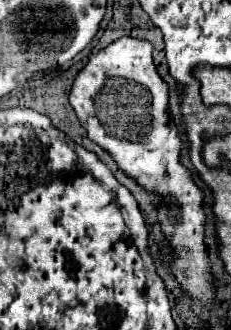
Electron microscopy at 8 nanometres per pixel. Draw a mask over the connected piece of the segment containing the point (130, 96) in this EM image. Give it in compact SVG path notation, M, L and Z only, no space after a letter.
M121 37L113 41L109 47L91 57L89 63L79 71L69 95L69 103L75 109L81 125L87 129L89 139L109 151L127 175L137 179L137 183L147 191L161 195L165 201L179 201L171 207L159 207L161 227L169 235L175 249L171 269L177 281L183 283L201 305L207 307L213 303L215 293L207 273L209 261L203 245L203 191L193 183L191 173L179 163L181 139L167 113L169 87L157 75L151 51L151 43L141 39Z

